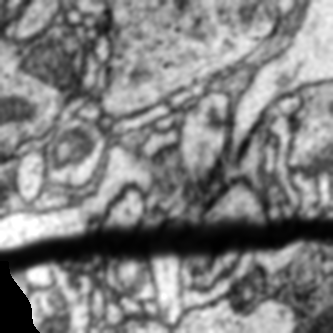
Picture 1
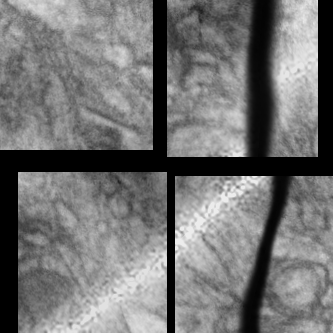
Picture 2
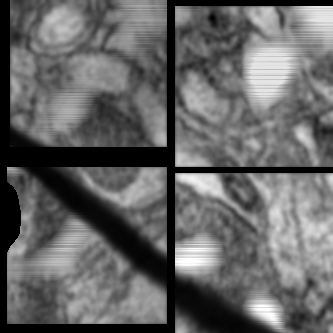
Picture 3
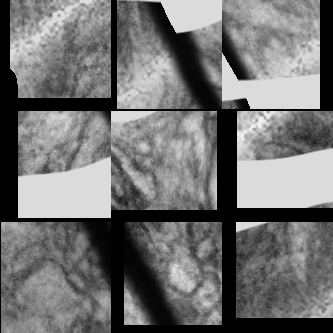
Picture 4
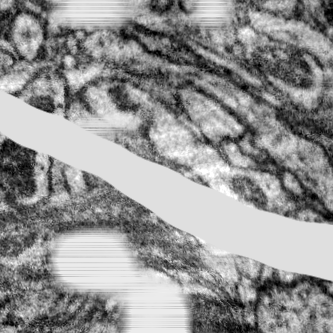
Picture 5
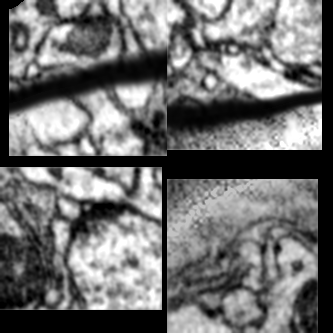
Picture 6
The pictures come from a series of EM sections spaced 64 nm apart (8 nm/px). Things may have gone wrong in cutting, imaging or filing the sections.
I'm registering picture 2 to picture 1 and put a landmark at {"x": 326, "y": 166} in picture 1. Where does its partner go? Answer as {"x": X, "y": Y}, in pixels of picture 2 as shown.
{"x": 187, "y": 49}

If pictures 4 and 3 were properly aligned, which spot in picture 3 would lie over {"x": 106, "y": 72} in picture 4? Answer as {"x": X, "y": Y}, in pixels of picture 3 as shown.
{"x": 93, "y": 291}

